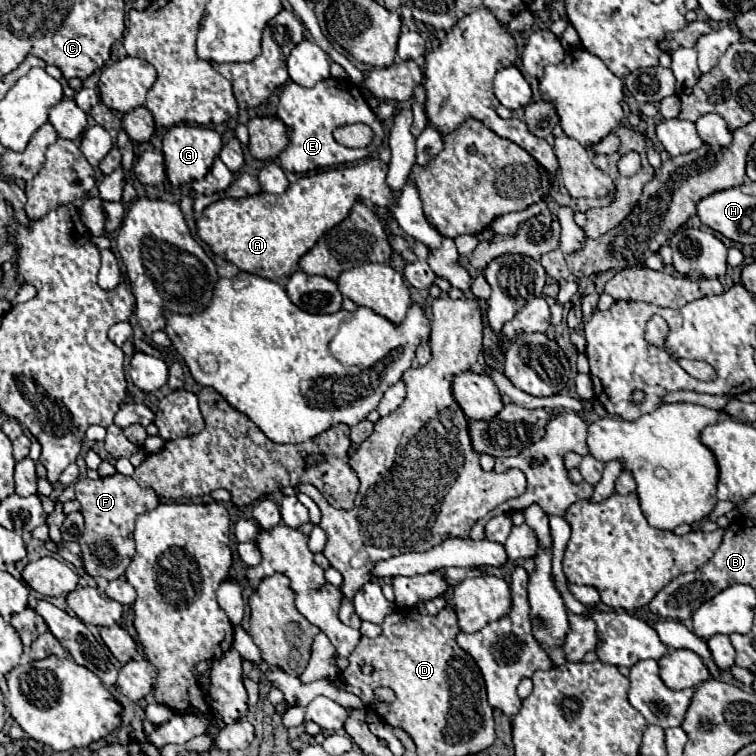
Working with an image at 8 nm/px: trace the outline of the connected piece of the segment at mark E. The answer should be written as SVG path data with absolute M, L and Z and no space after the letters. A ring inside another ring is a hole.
M325 79L319 81L315 87L307 89L293 81L289 81L279 97L277 103L277 115L283 119L283 123L291 131L291 141L287 149L281 153L281 167L289 173L307 173L313 169L325 169L325 167L337 167L343 163L367 159L373 155L373 151L379 149L385 133L381 121L375 117L373 109L367 105L363 93L359 87L351 81L341 79ZM347 123L365 123L373 129L373 141L363 149L349 149L345 145L339 145L333 139L333 129L347 125Z

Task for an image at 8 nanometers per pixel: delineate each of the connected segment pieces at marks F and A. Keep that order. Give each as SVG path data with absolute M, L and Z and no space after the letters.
M119 473L111 477L99 477L97 481L83 477L75 483L75 493L77 501L81 503L81 513L85 517L85 531L77 543L81 547L87 575L105 577L107 581L119 579L135 555L135 519L139 513L151 511L159 505L157 493L153 489L139 487L131 477Z
M367 159L353 167L329 169L299 177L283 195L257 193L241 199L219 199L211 203L197 221L199 237L221 259L229 259L241 271L277 281L297 269L297 261L351 211L357 199L367 199L379 207L391 207L391 191L385 183L387 165Z

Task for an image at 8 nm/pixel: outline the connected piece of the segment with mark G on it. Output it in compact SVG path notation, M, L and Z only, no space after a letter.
M173 125L163 135L163 159L165 159L165 175L167 183L177 187L195 179L203 179L213 163L213 159L221 151L221 135L213 129L199 127L199 125Z

